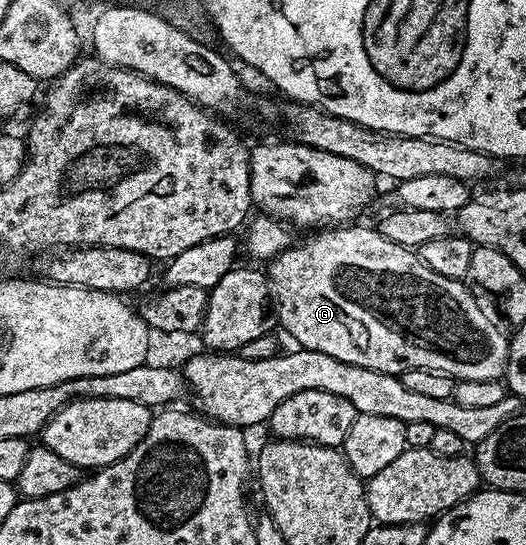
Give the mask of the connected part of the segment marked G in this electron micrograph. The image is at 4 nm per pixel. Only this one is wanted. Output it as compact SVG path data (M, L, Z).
M342 225L337 229L322 229L307 241L303 247L291 245L273 259L269 260L268 282L276 300L276 319L282 322L282 327L295 339L299 348L316 353L328 353L328 357L336 357L336 361L348 361L348 365L360 365L368 369L376 369L380 373L401 376L412 369L436 371L449 375L461 381L492 381L501 380L506 373L506 364L510 361L510 341L504 334L503 328L493 323L484 315L484 310L475 301L473 293L461 279L440 277L440 273L432 273L424 261L409 247L401 247L388 237L384 237L378 229L370 227L354 227L358 225Z

